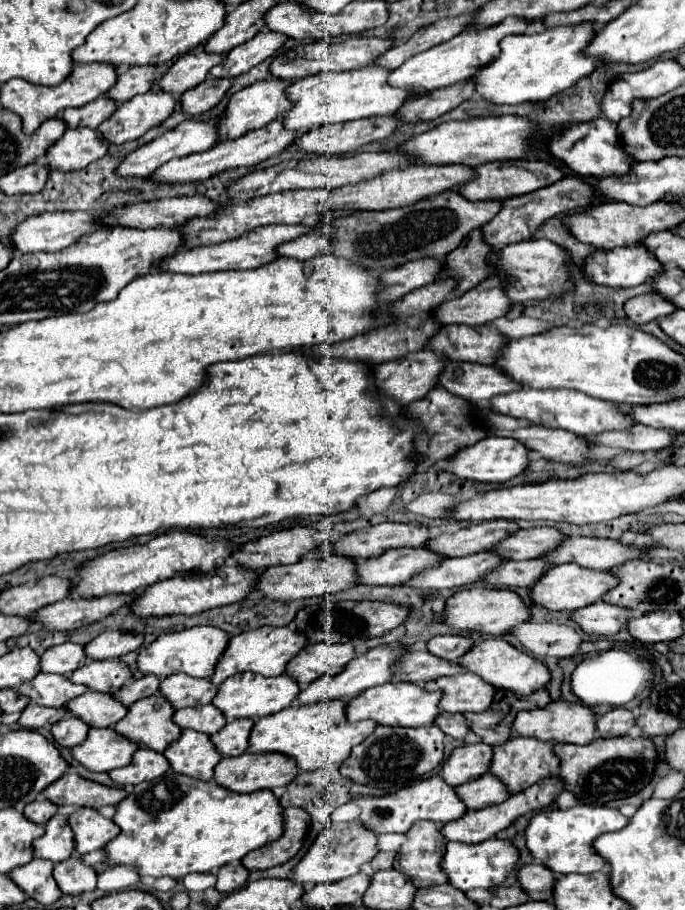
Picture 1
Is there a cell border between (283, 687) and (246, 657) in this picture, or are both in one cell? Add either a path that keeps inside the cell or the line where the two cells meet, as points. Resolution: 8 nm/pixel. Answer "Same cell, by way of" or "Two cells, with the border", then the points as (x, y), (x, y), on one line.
Two cells, with the border (218, 687), (224, 680), (237, 673), (248, 671), (267, 677), (281, 676), (285, 673)

